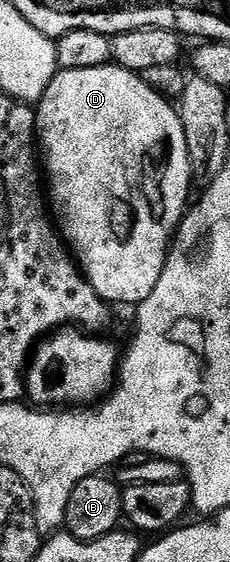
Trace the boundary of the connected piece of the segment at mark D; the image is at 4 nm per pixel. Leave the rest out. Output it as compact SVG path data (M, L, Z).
M105 65L94 69L57 70L56 76L50 81L46 93L40 98L36 111L36 126L38 128L38 143L42 148L42 163L48 166L46 183L52 186L50 191L50 211L58 224L59 234L70 248L83 276L89 285L100 294L101 299L109 305L115 303L133 303L139 305L154 293L154 285L158 285L158 277L162 277L164 263L168 259L170 244L180 226L180 220L186 214L188 190L194 187L190 157L186 149L186 133L182 129L180 112L172 107L147 83L143 74L128 71L125 67Z

